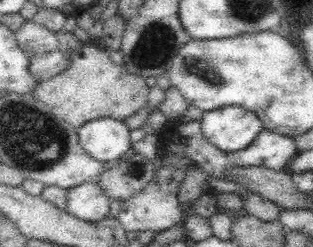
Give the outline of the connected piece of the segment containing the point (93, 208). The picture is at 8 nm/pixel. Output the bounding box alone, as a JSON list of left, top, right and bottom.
[65,182,110,221]

